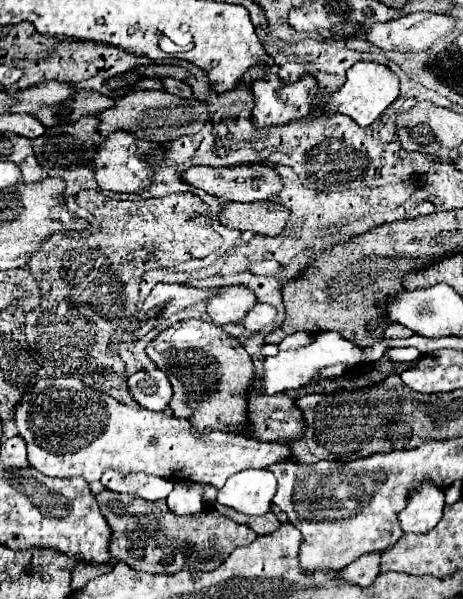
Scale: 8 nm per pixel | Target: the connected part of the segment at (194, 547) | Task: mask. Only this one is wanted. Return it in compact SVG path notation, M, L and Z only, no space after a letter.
M111 490L99 492L97 500L107 524L113 530L109 546L113 558L149 574L179 570L215 570L237 546L251 544L257 538L251 528L225 518L213 506L205 506L203 512L195 516L175 516L167 508L165 500L151 502L129 494L115 494Z

